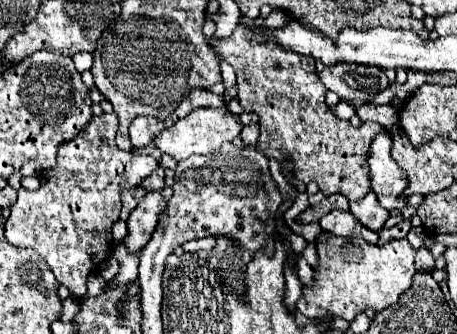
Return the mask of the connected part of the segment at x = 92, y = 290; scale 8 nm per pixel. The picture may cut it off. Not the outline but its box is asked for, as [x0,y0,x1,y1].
[86,274,106,297]

